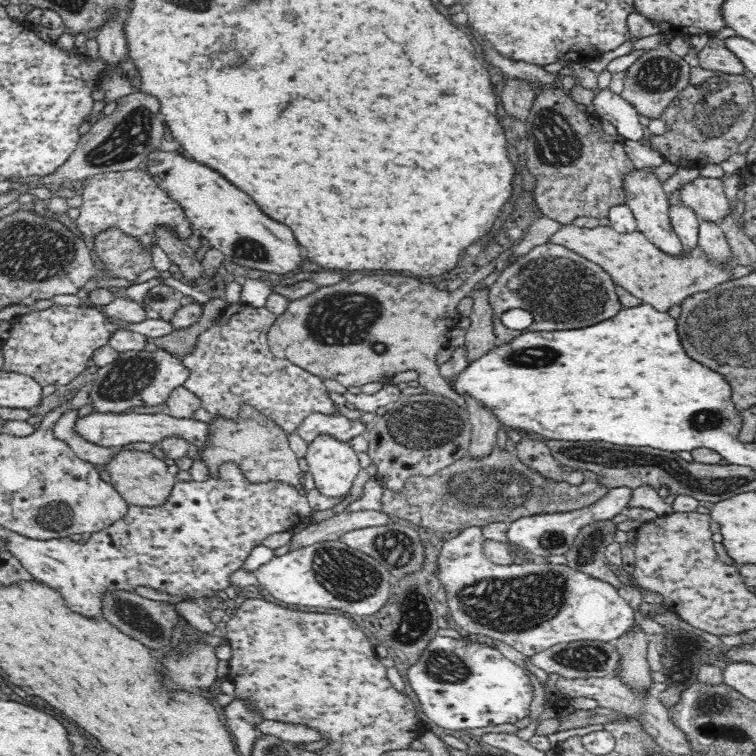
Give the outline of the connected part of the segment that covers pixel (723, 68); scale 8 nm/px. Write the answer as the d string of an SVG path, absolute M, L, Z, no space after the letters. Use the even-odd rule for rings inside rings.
M710 38L698 55L699 66L707 71L720 71L726 74L744 74L746 67L740 59L724 47L721 38Z

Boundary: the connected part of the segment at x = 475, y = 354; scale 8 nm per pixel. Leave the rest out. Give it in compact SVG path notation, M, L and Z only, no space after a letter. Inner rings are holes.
M477 289L471 294L474 306L469 316L470 327L465 330L464 351L466 366L478 360L495 346L496 336L493 332L492 307L488 305L488 289Z

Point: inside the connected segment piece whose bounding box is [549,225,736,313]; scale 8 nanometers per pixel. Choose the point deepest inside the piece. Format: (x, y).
(656, 278)

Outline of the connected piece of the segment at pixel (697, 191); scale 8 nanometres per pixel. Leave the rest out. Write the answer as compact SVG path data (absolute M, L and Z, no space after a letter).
M698 175L679 190L682 204L692 208L699 219L719 225L730 208L722 179Z

